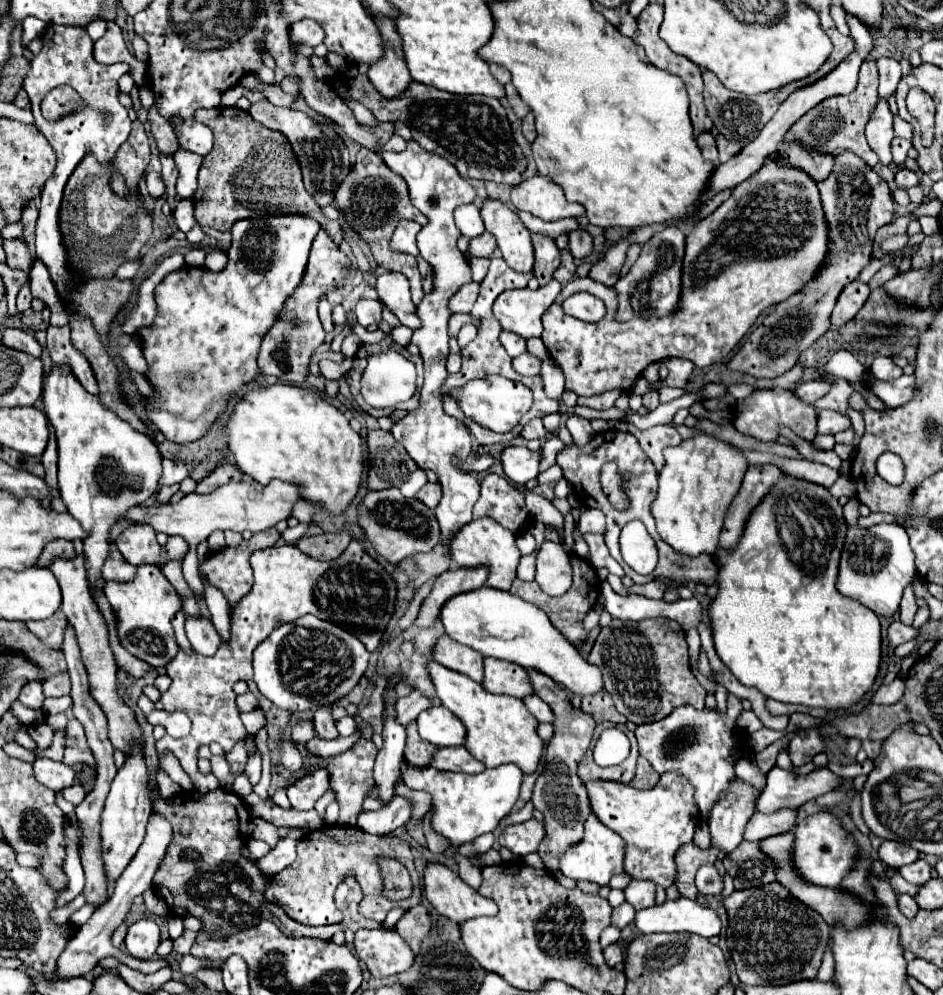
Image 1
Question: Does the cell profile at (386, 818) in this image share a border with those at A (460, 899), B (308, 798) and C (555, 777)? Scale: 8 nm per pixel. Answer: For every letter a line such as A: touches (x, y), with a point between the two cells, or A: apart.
A: apart
B: apart
C: apart

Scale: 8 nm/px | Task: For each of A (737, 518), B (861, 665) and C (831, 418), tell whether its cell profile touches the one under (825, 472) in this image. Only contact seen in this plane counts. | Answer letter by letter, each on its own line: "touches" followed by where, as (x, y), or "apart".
A: touches (779, 466)
B: touches (806, 480)
C: apart

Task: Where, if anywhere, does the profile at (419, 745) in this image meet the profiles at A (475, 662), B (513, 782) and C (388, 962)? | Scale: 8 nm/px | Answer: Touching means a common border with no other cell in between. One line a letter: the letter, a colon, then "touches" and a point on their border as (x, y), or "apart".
A: apart
B: touches (413, 764)
C: apart

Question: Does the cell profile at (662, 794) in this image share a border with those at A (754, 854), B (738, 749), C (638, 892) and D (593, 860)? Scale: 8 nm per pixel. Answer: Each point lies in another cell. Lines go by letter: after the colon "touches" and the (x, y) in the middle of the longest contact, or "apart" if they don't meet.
A: apart
B: touches (692, 787)
C: touches (646, 879)
D: touches (616, 833)

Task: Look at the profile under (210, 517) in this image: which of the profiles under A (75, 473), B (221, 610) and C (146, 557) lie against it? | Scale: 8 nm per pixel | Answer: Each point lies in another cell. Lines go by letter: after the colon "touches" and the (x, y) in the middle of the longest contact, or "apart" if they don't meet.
A: touches (132, 507)
B: touches (202, 588)
C: touches (145, 524)

